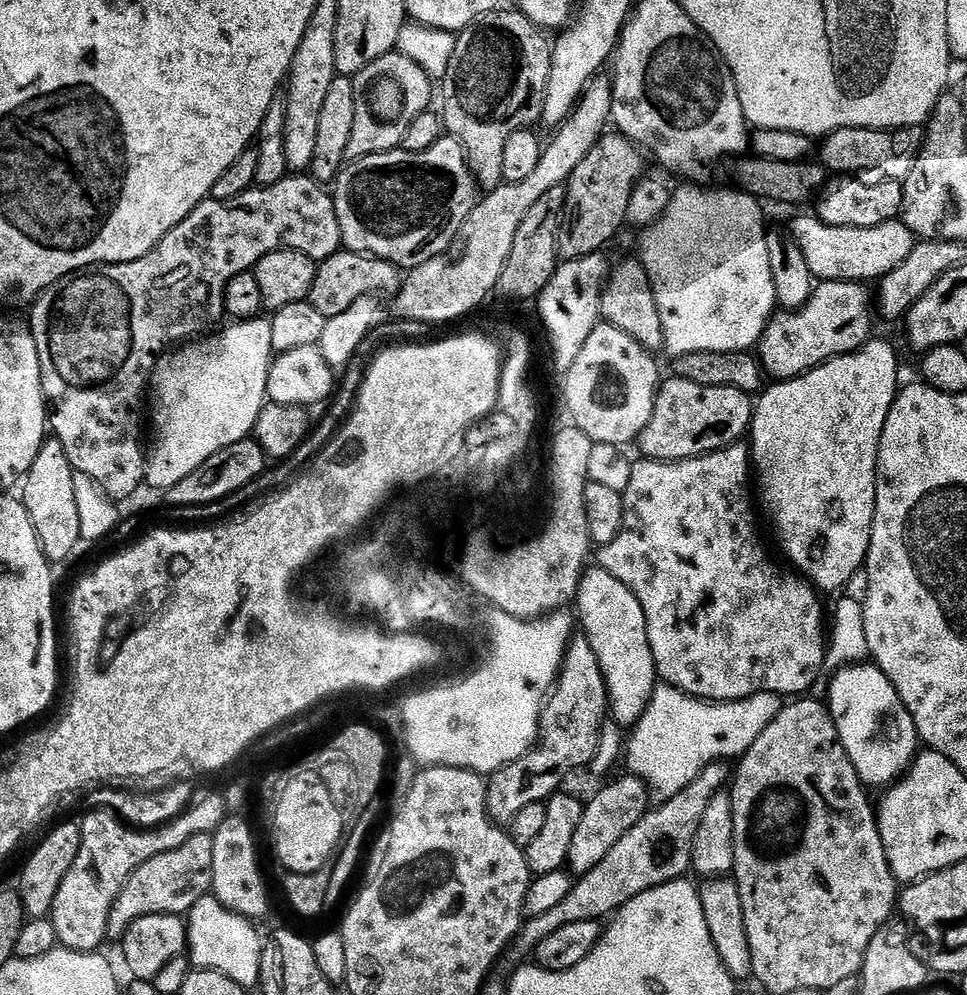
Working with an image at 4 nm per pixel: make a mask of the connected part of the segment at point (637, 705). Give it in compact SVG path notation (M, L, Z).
M599 566L584 569L584 577L576 591L575 608L579 631L590 642L594 658L598 658L608 691L610 720L621 724L625 730L631 729L648 705L653 689L658 686L656 663L646 630L646 614L635 594L618 582L607 568Z

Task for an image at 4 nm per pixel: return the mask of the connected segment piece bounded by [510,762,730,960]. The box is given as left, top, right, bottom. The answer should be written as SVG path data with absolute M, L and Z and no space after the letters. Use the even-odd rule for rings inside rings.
M724 762L706 765L702 774L698 774L698 778L694 778L682 794L674 794L674 798L645 812L644 817L620 839L618 846L614 846L614 850L610 850L610 854L594 866L594 870L573 883L570 894L566 894L558 906L546 910L546 914L525 919L520 935L511 945L510 956L520 960L527 952L529 955L542 938L554 934L558 926L566 926L570 922L603 921L619 912L623 904L630 902L630 898L638 898L638 894L654 886L681 879L692 867L691 842L702 814L712 797L729 783L728 768L729 765Z

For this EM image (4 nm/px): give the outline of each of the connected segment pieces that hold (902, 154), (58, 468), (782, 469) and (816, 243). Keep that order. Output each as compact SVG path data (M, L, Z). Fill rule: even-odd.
M921 127L908 129L840 128L823 139L819 161L834 174L862 174L864 170L880 170L883 177L901 179L907 175L917 150L923 144Z
M48 438L38 450L34 466L30 466L28 475L22 480L24 509L30 514L30 522L42 546L44 557L50 562L66 559L71 554L72 547L81 543L78 506L74 502L73 475L72 463L70 458L66 458L66 450L62 450L62 442Z
M869 339L868 343L861 346L857 352L851 352L845 356L836 356L833 360L819 364L818 367L811 368L808 372L804 372L792 380L782 380L773 383L771 385L773 388L766 389L767 387L765 387L759 393L759 396L761 395L760 400L758 396L752 410L750 468L754 473L755 495L756 492L760 495L760 504L764 507L764 512L768 515L768 520L772 523L772 528L776 531L777 538L780 539L780 548L784 551L785 558L793 564L791 567L821 593L836 591L836 593L839 593L841 589L848 585L854 573L861 571L865 567L868 559L870 530L874 522L874 506L876 505L876 463L878 462L878 450L880 449L882 430L886 426L886 418L890 414L890 406L896 400L896 393L898 391L896 379L900 376L899 370L896 369L895 350L886 341L876 339Z
M815 215L800 216L792 224L791 239L802 250L802 258L806 258L806 266L810 266L813 277L817 281L825 280L854 280L857 282L879 281L881 276L890 274L906 254L910 254L914 237L909 228L905 228L899 219L887 220L885 224L870 226L869 228L832 228L817 220Z

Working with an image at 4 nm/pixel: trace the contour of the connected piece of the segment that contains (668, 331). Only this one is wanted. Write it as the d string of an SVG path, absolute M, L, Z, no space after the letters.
M728 188L675 189L663 214L643 229L638 259L650 278L658 318L665 329L664 348L669 357L695 352L743 352L746 345L759 341L765 325L777 311L761 201L749 192L735 191Z

